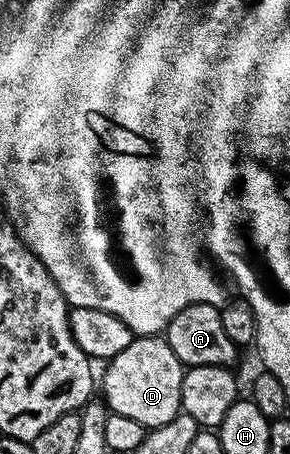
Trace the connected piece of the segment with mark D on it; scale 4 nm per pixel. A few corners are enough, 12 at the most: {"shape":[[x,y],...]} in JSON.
{"shape":[[162,336],[113,361],[106,403],[144,429],[181,412],[185,365]]}

